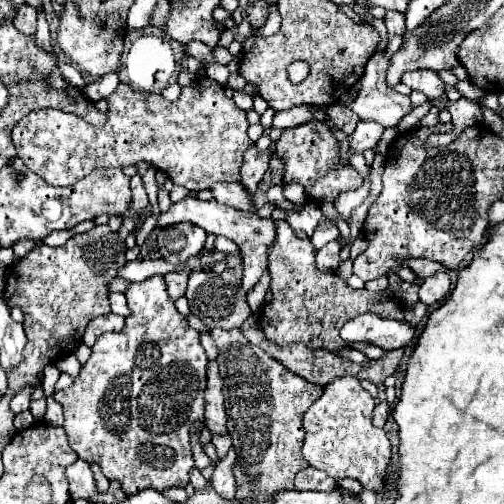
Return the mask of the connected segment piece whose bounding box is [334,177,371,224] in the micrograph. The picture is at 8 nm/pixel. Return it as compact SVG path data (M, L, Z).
M367 177L364 184L355 192L343 192L336 199L334 206L338 213L349 224L353 209L357 208L370 193L371 182Z

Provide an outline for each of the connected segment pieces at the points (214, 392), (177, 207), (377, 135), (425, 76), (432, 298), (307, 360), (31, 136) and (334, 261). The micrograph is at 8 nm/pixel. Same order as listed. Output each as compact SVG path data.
M216 362L208 364L208 388L206 388L206 428L212 434L226 436L226 414L224 414L224 398L222 398L222 378L218 374Z
M186 196L180 202L174 202L170 206L170 210L160 212L160 216L158 216L158 228L172 226L172 224L178 224L178 222L194 222L194 224L202 226L206 232L216 234L216 236L226 236L226 238L230 238L232 242L238 244L240 254L242 254L242 262L244 262L242 290L246 294L254 288L254 284L266 272L270 242L274 242L274 220L270 220L270 218L262 220L256 214L250 214L250 212L244 212L244 210L236 210L236 208L218 204L214 200L200 202L196 196Z
M360 120L354 134L350 134L350 136L346 136L342 130L336 127L330 127L330 130L338 142L342 144L342 162L348 162L348 154L346 154L348 146L352 146L356 152L376 148L376 144L380 142L386 128L374 120Z
M426 68L404 72L400 80L406 86L410 86L412 90L424 92L428 98L440 98L444 94L444 90L446 90L444 82L436 76L436 72L434 70L426 70Z
M438 272L420 286L418 298L420 298L420 302L432 306L432 304L440 302L448 292L450 292L450 276L446 272Z
M252 326L244 334L252 344L266 350L266 354L274 356L274 360L282 362L282 366L290 368L294 374L306 378L308 382L316 382L316 384L324 386L334 376L352 374L352 366L348 362L336 358L334 352L310 350L308 346L302 346L302 344L284 346L284 348L274 346L272 342L268 342L264 338L264 334L262 334L262 330L258 326Z
M202 76L182 88L176 102L164 100L162 94L140 94L120 82L106 102L108 122L102 127L55 109L24 116L12 130L20 160L54 186L70 186L92 170L122 168L136 162L148 162L156 170L166 172L176 186L192 192L206 190L214 182L238 182L242 156L252 140L246 134L246 112L224 94L218 82Z
M328 242L322 250L316 252L316 266L322 272L336 272L340 264L340 244L338 242Z

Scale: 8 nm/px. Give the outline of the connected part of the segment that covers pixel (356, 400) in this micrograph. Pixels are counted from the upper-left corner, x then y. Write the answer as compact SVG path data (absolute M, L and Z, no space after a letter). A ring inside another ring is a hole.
M356 376L334 378L324 386L324 394L304 414L306 438L302 454L312 468L324 470L336 480L342 478L366 478L366 488L378 492L384 486L386 468L390 464L390 440L382 428L372 424L374 398L360 386ZM366 440L366 450L360 444Z

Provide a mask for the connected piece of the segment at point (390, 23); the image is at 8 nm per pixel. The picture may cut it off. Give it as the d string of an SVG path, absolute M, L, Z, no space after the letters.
M388 10L384 16L384 24L388 28L388 34L404 34L404 14Z

